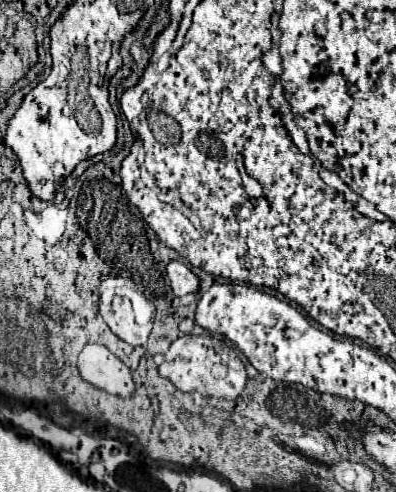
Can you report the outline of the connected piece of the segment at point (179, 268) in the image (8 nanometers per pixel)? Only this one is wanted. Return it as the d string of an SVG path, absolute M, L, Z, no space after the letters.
M170 261L166 267L166 273L170 277L170 285L172 285L174 295L182 297L186 293L198 291L198 283L200 283L198 277L182 261Z

